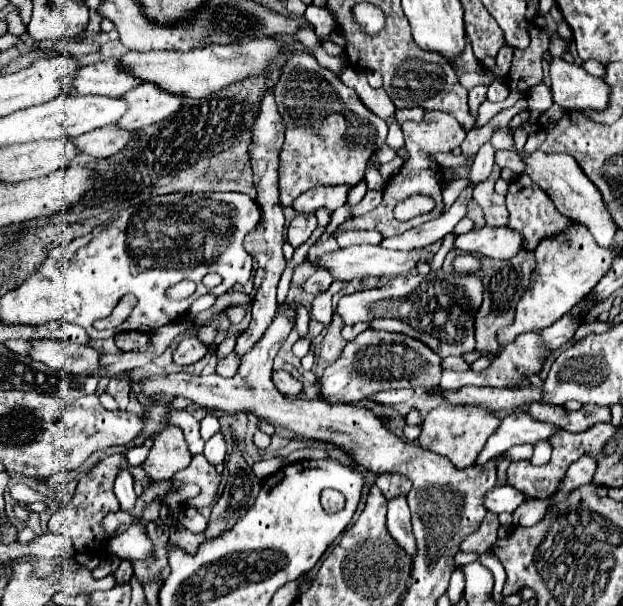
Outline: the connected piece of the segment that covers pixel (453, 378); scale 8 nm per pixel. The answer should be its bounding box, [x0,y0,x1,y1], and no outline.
[440,333,552,389]

